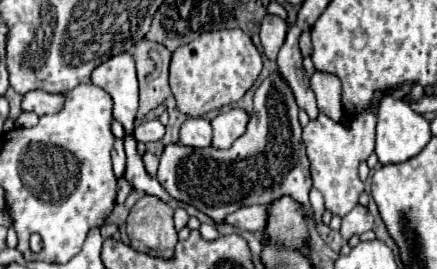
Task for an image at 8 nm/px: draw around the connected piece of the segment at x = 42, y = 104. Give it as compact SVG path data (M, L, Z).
M32 90L28 94L24 94L22 100L22 110L32 110L38 116L44 114L56 114L64 108L64 96L62 94L50 94L44 90Z

